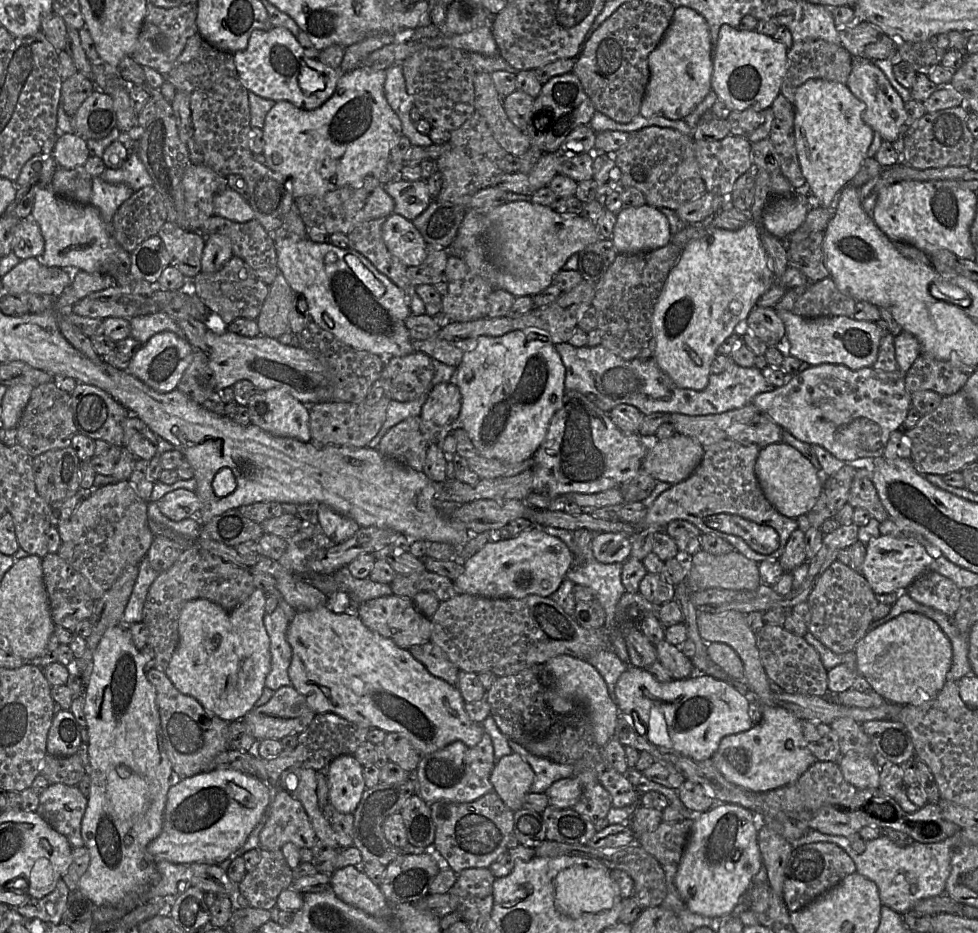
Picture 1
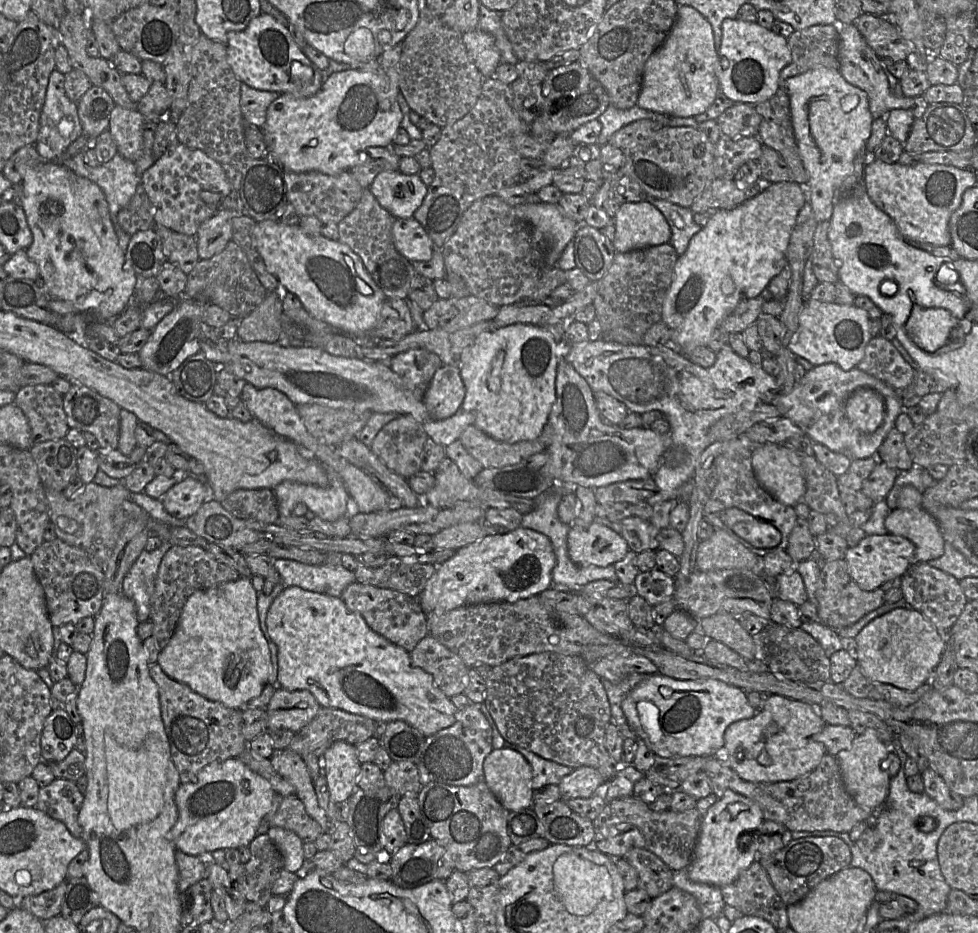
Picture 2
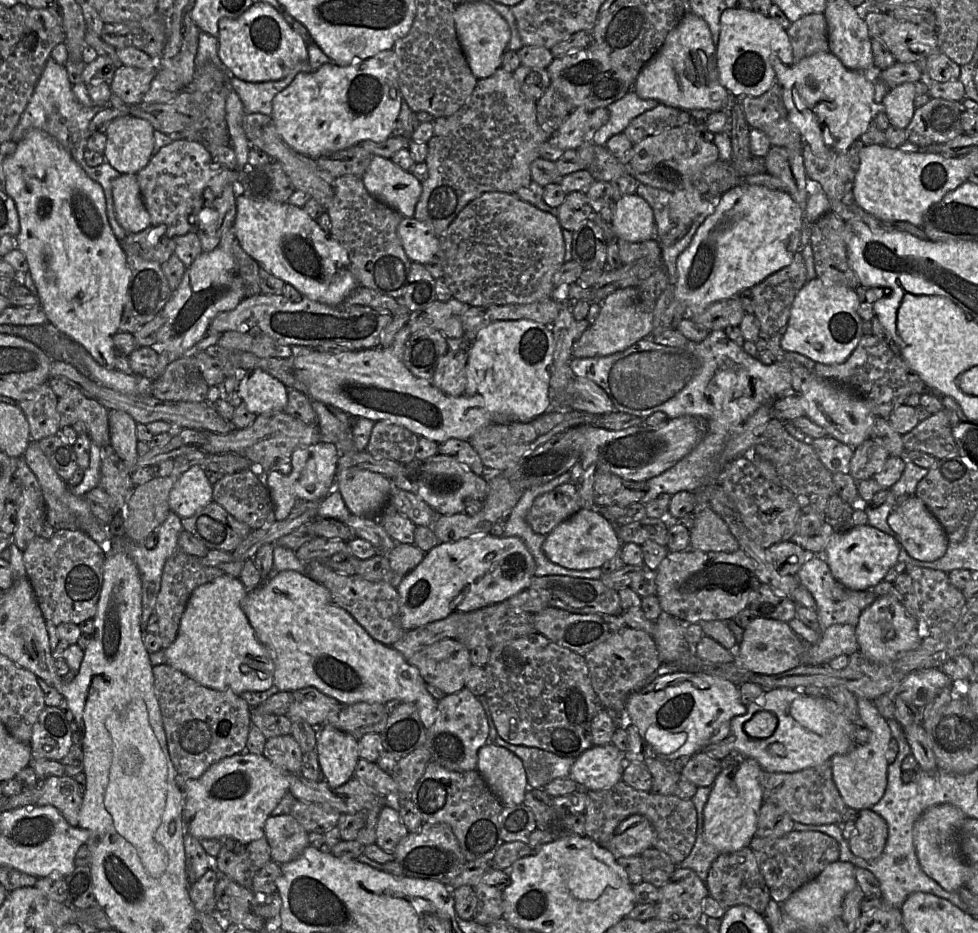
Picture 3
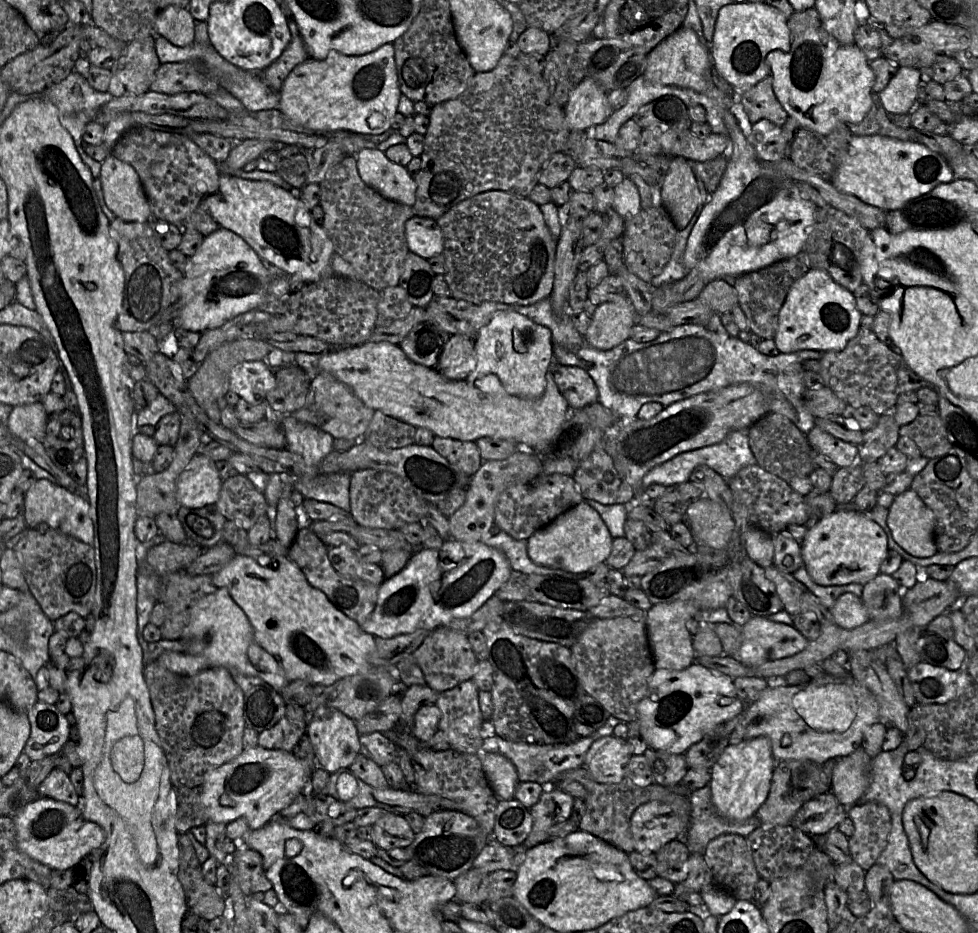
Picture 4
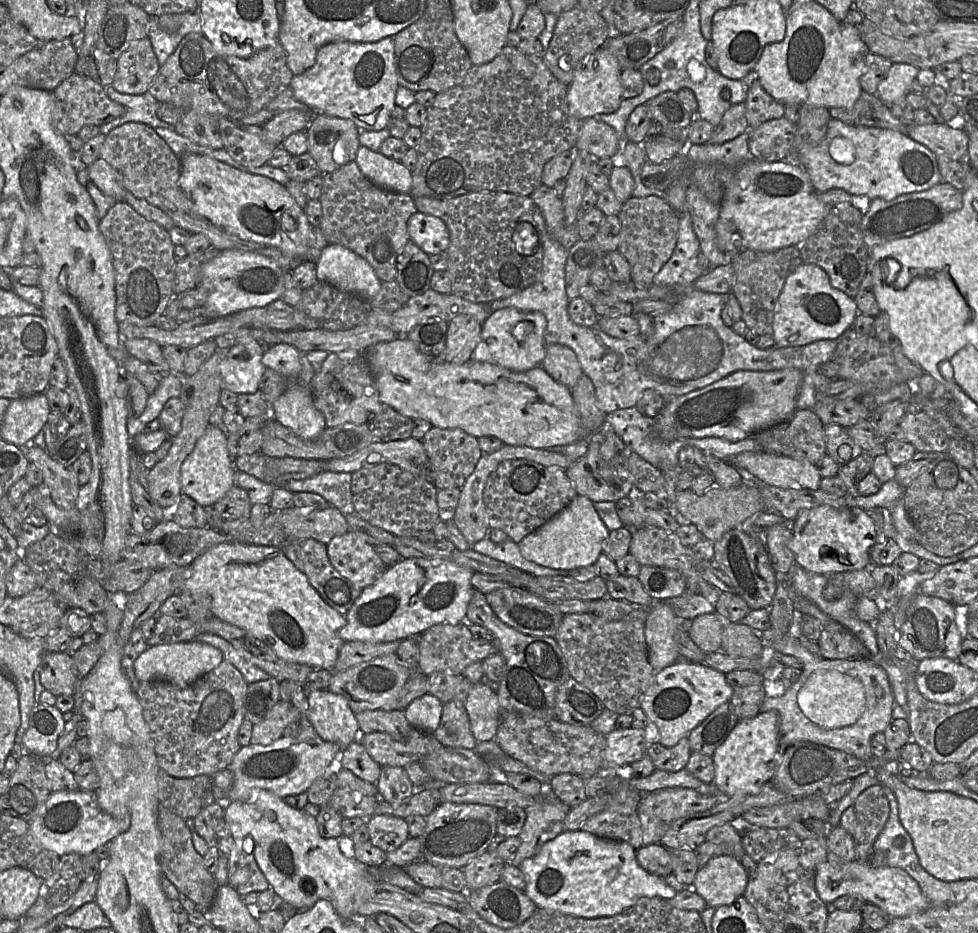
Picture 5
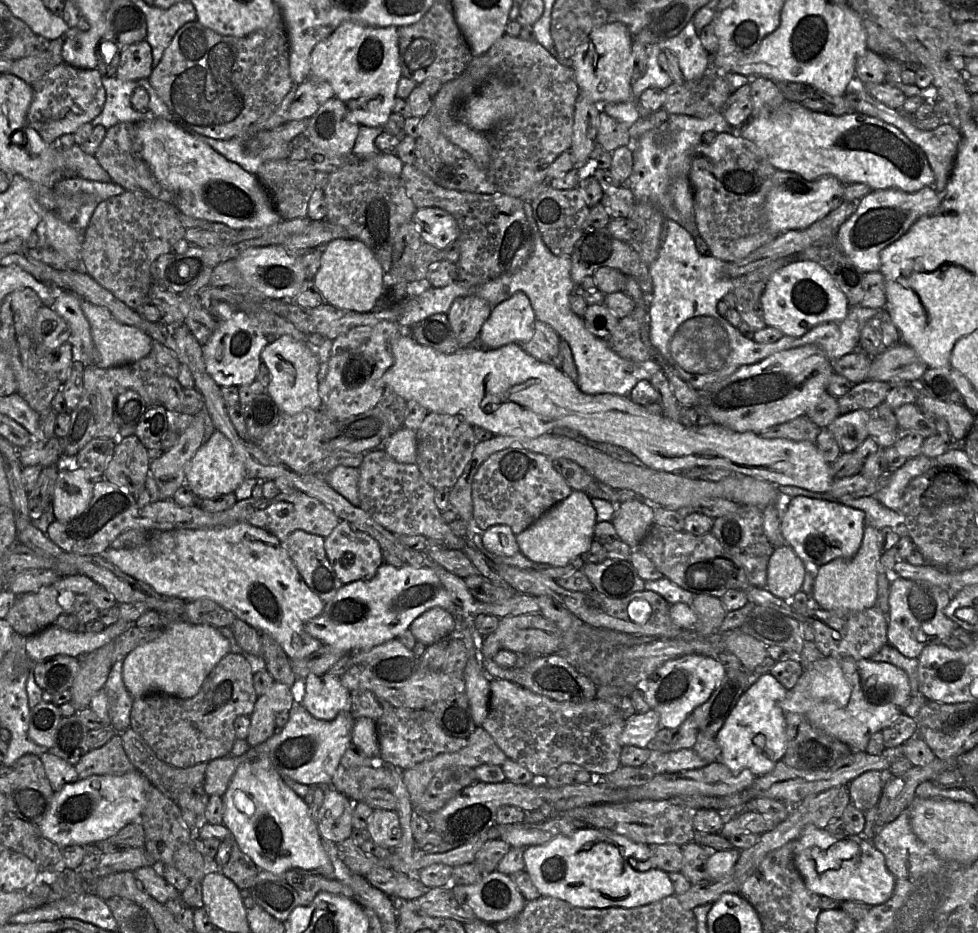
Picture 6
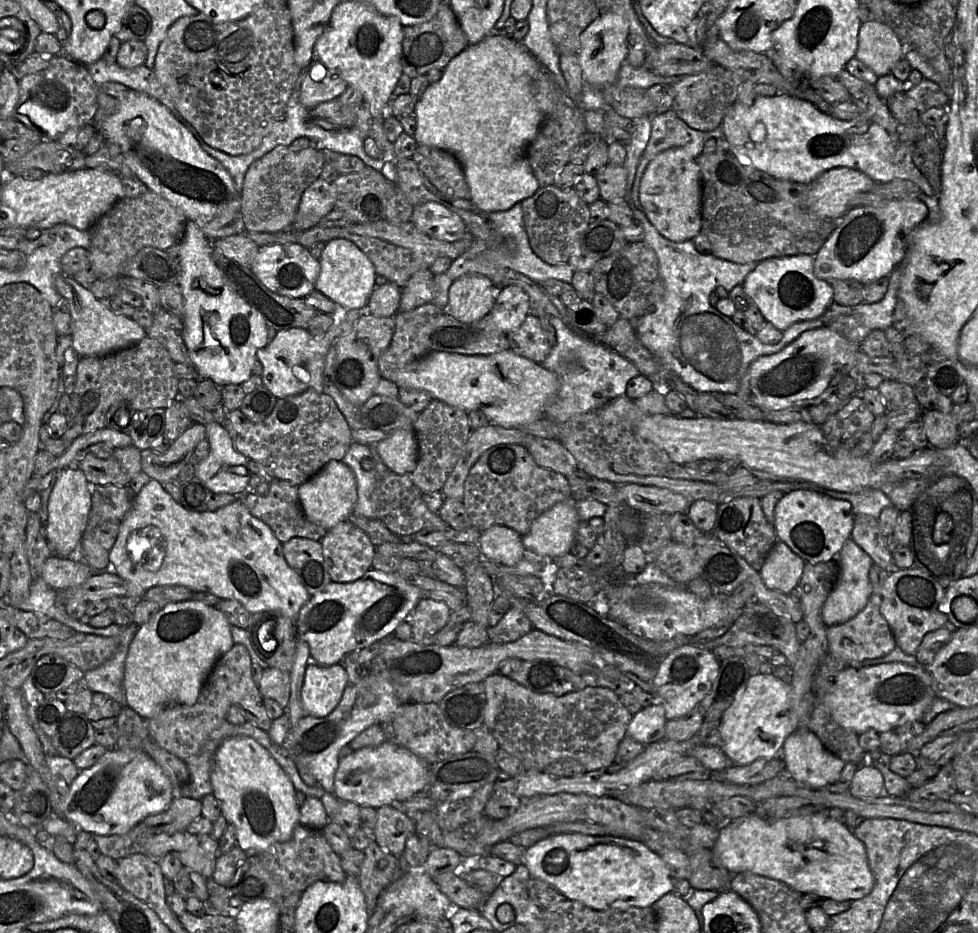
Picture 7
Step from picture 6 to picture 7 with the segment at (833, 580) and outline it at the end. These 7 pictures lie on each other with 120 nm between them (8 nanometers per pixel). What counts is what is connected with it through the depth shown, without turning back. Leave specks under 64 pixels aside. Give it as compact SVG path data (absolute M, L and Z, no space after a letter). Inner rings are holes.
M852 539L844 543L836 561L839 566L838 577L821 610L822 619L827 626L841 624L854 617L866 606L873 593L869 570L874 561Z

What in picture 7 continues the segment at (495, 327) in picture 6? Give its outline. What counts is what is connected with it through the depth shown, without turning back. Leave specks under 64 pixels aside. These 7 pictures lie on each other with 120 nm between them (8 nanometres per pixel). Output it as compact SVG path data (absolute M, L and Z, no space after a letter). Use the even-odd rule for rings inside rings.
M519 286L499 288L490 312L494 324L505 334L518 329L530 313L528 294Z

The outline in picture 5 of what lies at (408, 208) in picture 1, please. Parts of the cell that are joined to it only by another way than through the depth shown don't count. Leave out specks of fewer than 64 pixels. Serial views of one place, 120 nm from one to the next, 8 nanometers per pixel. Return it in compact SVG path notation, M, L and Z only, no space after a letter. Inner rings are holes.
M360 145L356 163L361 172L374 184L395 192L411 192L412 172L402 162Z

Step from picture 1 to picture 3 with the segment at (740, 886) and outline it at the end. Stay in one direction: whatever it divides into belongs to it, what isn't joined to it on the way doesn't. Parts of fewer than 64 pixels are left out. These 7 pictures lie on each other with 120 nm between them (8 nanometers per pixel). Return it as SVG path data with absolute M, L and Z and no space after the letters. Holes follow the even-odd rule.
M738 758L733 764L726 764L713 785L710 787L708 801L704 807L704 837L719 854L731 853L742 848L749 847L750 842L756 836L759 813L763 802L762 773L763 769L758 762L752 758Z

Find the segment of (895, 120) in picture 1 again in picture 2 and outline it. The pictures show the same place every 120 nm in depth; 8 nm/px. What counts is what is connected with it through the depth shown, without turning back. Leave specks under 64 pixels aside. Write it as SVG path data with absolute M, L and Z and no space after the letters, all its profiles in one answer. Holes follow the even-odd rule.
M854 24L839 26L839 72L843 78L856 86L868 95L869 109L873 120L878 117L885 117L893 109L911 109L914 98L897 97L890 87L888 79L882 69L880 58L872 48L866 43Z

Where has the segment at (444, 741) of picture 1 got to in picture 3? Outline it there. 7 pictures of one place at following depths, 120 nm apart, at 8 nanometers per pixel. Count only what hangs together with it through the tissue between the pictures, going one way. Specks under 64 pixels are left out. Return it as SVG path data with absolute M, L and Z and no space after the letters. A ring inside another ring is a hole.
M276 572L263 585L249 591L241 607L258 640L274 664L274 685L280 691L314 687L341 704L383 703L397 699L414 703L429 729L437 718L438 700L427 690L418 669L403 655L374 638L332 599L328 589L307 574Z

